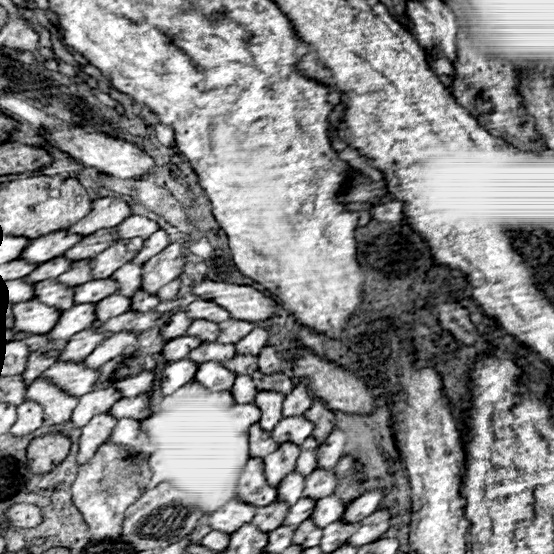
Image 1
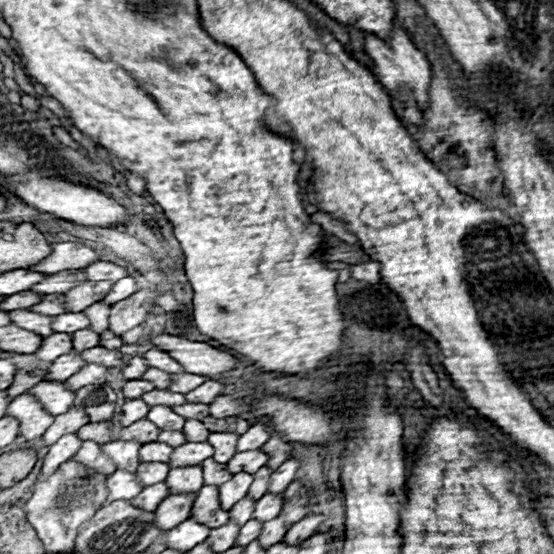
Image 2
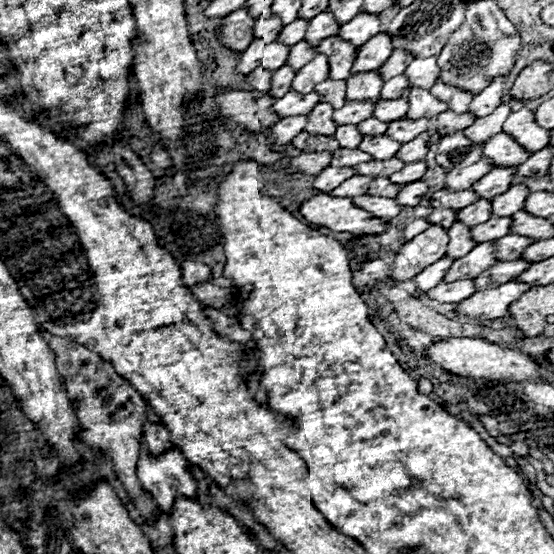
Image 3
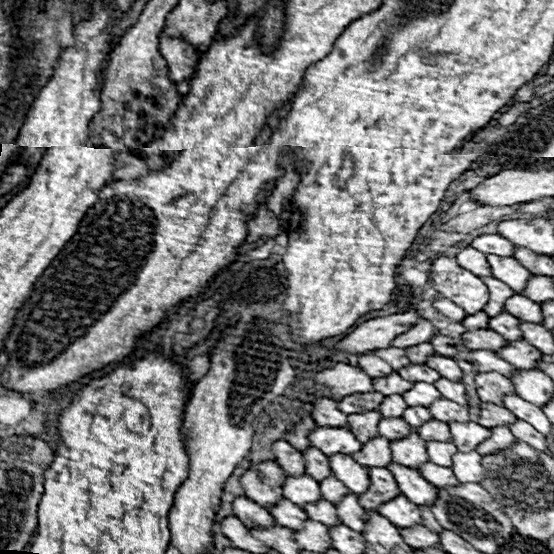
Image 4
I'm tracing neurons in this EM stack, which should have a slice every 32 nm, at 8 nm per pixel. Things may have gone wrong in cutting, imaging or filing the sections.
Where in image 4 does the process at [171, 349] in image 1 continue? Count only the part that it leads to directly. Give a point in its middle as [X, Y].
[447, 369]

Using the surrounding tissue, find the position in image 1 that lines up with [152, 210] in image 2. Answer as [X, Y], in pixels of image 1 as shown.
[178, 160]

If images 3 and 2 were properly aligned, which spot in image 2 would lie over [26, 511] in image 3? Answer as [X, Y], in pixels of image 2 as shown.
[551, 49]

